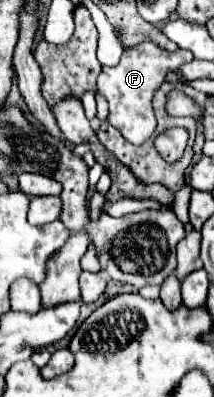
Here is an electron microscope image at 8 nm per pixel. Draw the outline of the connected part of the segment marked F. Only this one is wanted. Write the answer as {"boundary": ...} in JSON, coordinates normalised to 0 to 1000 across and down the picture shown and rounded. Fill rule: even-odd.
{"boundary":[[[664,106],[645,116],[589,121],[570,151],[533,171],[477,171],[458,191],[458,232],[495,242],[514,262],[514,312],[542,317],[570,343],[617,363],[673,363],[729,322],[729,292],[710,277],[710,247],[748,212],[766,207],[785,181],[832,186],[850,161],[897,156],[907,141],[888,126],[785,131],[738,116],[701,116],[701,106]]]}

